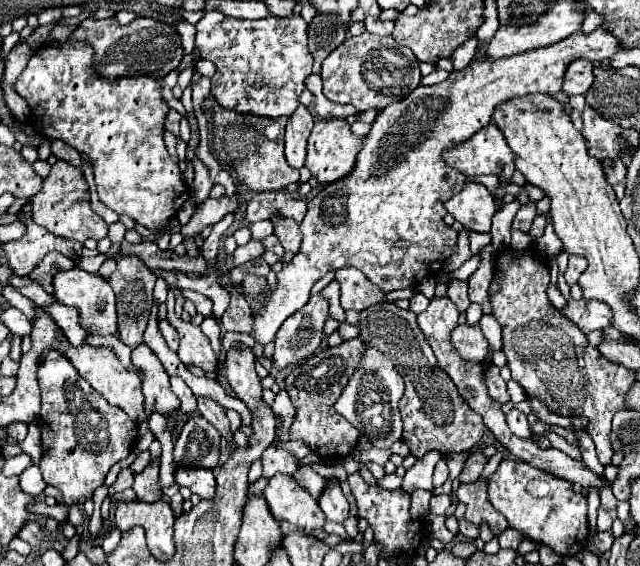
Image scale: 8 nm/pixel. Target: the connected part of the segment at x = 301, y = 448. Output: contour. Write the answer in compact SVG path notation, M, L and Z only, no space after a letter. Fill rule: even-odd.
M274 440L272 445L275 447L286 449L291 453L294 453L299 460L305 457L309 452L309 447L304 443L304 441L288 441L288 442L280 442L278 440Z

